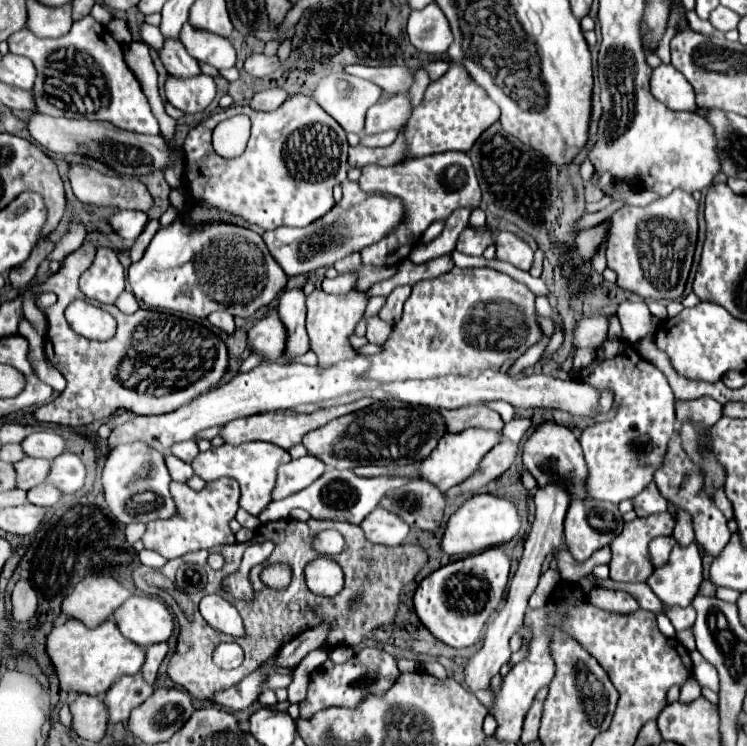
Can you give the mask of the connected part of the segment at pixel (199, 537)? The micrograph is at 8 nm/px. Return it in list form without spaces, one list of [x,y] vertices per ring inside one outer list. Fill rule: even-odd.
[[[218,478],[208,482],[200,492],[188,488],[182,482],[170,482],[170,492],[178,506],[178,516],[160,522],[148,522],[146,532],[142,536],[142,544],[146,550],[154,550],[164,558],[178,558],[194,550],[208,550],[220,544],[234,544],[234,532],[228,522],[234,518],[238,510],[240,488],[234,478]]]

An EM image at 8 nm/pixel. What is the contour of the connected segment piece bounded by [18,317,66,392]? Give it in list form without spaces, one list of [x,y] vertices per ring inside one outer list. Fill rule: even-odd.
[[[23,317],[19,324],[18,332],[30,342],[30,352],[28,352],[28,360],[36,372],[36,376],[46,382],[48,386],[52,386],[56,392],[62,392],[66,388],[66,380],[64,376],[48,362],[46,354],[44,354],[44,338],[36,332],[29,321]]]

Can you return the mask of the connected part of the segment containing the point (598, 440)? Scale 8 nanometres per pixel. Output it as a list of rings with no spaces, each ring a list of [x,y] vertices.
[[[606,340],[598,348],[596,360],[582,368],[580,378],[598,390],[612,388],[614,402],[618,402],[618,414],[614,420],[594,424],[582,432],[582,448],[588,468],[584,480],[586,494],[596,500],[618,504],[636,496],[652,480],[656,466],[660,466],[668,438],[678,426],[674,416],[674,392],[666,376],[646,362],[626,340]]]

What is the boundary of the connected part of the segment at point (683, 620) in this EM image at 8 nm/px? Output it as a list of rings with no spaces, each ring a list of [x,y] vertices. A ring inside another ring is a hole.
[[[692,606],[676,608],[676,610],[664,612],[664,614],[670,618],[670,622],[674,624],[676,632],[680,632],[680,630],[684,630],[684,628],[690,628],[690,626],[694,624],[694,620],[696,620],[696,610],[694,610]]]

